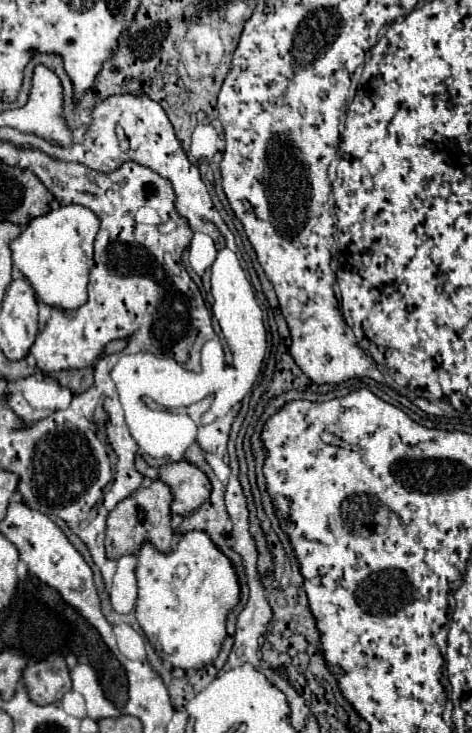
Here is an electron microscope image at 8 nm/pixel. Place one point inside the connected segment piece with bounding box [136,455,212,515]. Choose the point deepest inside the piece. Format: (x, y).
(190, 487)

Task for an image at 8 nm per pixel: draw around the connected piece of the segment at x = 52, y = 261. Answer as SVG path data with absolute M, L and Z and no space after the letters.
M66 205L66 207L52 209L48 215L36 217L26 227L22 227L20 237L14 239L10 245L12 263L22 273L22 277L28 279L38 301L42 301L50 307L56 307L56 309L64 309L64 311L76 311L78 307L82 307L82 303L86 303L88 273L94 265L92 247L94 247L96 233L98 233L98 217L88 207L82 207L82 205Z

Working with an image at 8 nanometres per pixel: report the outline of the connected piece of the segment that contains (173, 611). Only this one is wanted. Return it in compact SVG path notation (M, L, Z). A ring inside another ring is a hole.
M202 531L180 537L176 551L160 553L150 543L138 553L136 619L162 661L180 669L210 665L226 637L226 615L240 599L240 585L230 559Z

